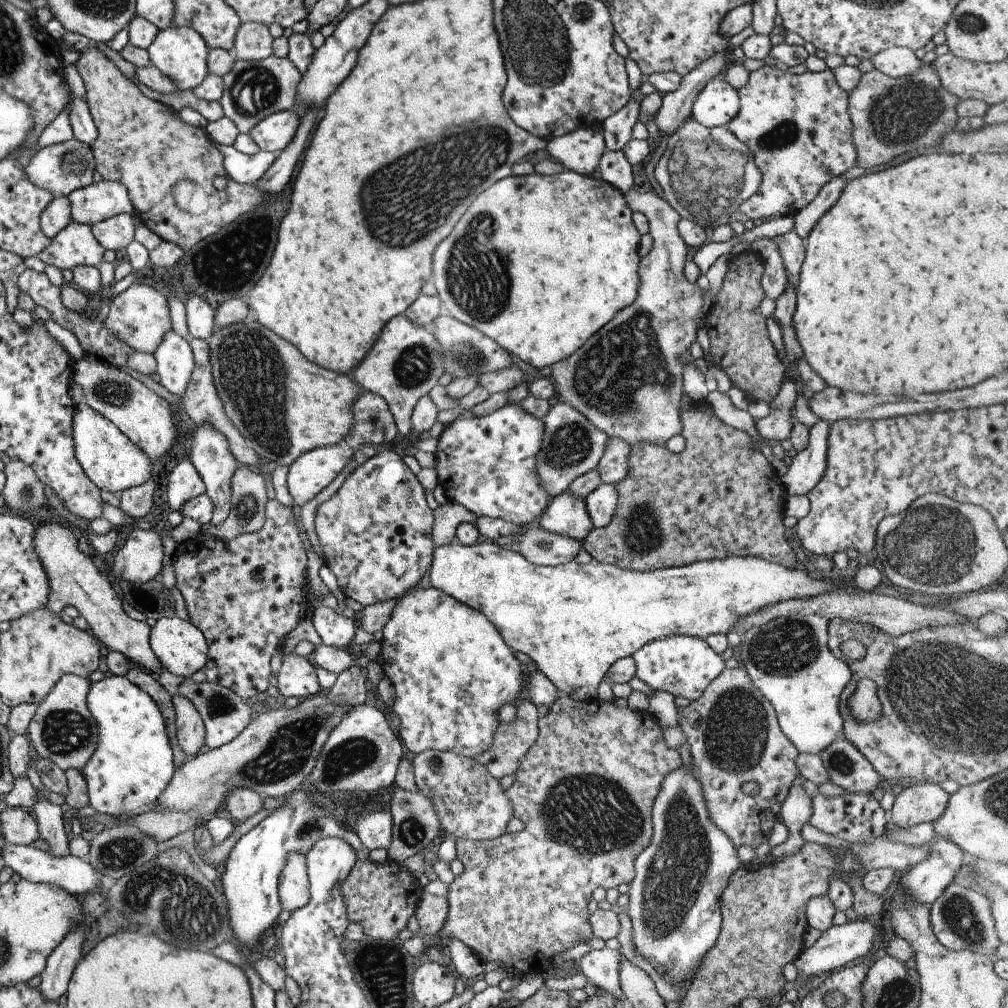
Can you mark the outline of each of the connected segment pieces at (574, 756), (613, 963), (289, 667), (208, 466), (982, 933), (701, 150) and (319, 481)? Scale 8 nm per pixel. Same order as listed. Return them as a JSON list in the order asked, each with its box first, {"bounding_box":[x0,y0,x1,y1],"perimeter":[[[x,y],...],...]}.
[{"bounding_box":[439,692,682,977],"perimeter":[[[558,692],[555,702],[541,711],[537,719],[538,735],[531,743],[519,766],[514,772],[515,779],[505,791],[510,800],[513,817],[523,822],[523,829],[511,834],[496,836],[494,839],[469,840],[454,838],[456,859],[463,865],[463,871],[448,884],[448,909],[447,918],[439,926],[441,942],[447,937],[453,937],[463,942],[484,963],[501,962],[509,975],[518,977],[527,973],[541,974],[553,969],[553,957],[556,954],[574,947],[580,941],[588,941],[592,938],[592,930],[588,923],[587,903],[591,900],[591,892],[595,888],[617,888],[619,884],[629,884],[634,877],[635,857],[648,845],[652,835],[652,806],[654,798],[659,792],[661,781],[666,774],[679,768],[682,764],[679,753],[674,748],[668,747],[662,735],[662,728],[658,722],[647,712],[633,712],[628,707],[614,706],[607,701],[590,700],[587,702],[576,701],[565,693]]]},{"bounding_box":[578,946,623,1000],"perimeter":[[[604,946],[602,949],[591,949],[584,954],[578,960],[578,965],[587,983],[619,1000],[623,998],[618,981],[622,958],[619,949],[613,950]]]},{"bounding_box":[275,653,322,697],"perimeter":[[[295,653],[282,657],[275,682],[277,690],[284,697],[313,696],[322,691],[316,679],[315,666],[308,657]]]},{"bounding_box":[187,423,237,525],"perimeter":[[[201,423],[196,426],[192,436],[191,445],[187,447],[187,459],[191,461],[195,470],[200,474],[204,484],[204,493],[213,502],[212,517],[209,523],[216,525],[227,518],[230,509],[230,478],[237,468],[237,462],[235,459],[233,460],[227,439],[224,439],[221,432],[216,431],[211,424]]]},{"bounding_box":[930,883,1000,959],"perimeter":[[[949,883],[930,904],[930,927],[941,946],[950,951],[970,950],[994,959],[995,948],[1000,944],[993,929],[993,919],[985,896],[975,890]]]},{"bounding_box":[654,118,760,231],"perimeter":[[[687,118],[683,124],[667,138],[664,150],[654,157],[655,185],[661,186],[665,201],[677,212],[681,219],[696,222],[705,231],[715,226],[727,224],[729,215],[759,188],[760,170],[753,164],[752,152],[723,127],[707,128],[695,119]]]},{"bounding_box":[286,441,354,509],"perimeter":[[[341,441],[300,454],[286,472],[286,487],[295,509],[315,498],[343,470],[354,451]]]}]

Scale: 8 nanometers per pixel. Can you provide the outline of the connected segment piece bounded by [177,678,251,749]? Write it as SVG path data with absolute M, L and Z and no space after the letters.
M186 678L179 684L177 693L188 698L193 703L199 716L201 716L204 724L204 742L210 749L227 744L249 724L251 714L245 701L228 688L217 683L210 683L209 681L195 683Z

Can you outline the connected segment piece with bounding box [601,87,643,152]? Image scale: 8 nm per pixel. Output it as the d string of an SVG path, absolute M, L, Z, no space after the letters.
M639 87L634 89L630 99L601 123L604 152L621 151L625 143L631 139L633 125L638 121L638 108L642 98Z

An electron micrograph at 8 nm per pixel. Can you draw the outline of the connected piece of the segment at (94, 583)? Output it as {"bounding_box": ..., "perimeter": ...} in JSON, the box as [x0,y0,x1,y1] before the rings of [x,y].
{"bounding_box":[32,518,164,677],"perimeter":[[[54,518],[41,521],[32,534],[32,547],[47,577],[49,592],[46,607],[52,613],[61,613],[63,606],[73,606],[85,619],[88,631],[99,644],[109,651],[123,654],[130,665],[137,666],[154,677],[164,670],[150,649],[149,627],[145,621],[134,621],[125,615],[115,585],[99,573],[89,556],[79,552],[76,547],[74,529],[63,526]]]}

